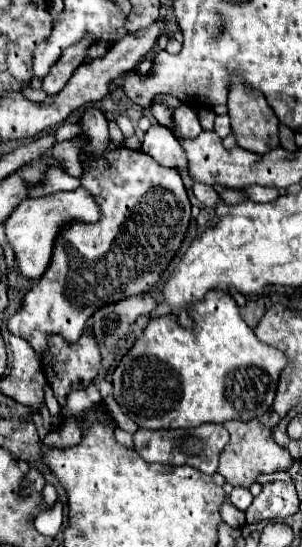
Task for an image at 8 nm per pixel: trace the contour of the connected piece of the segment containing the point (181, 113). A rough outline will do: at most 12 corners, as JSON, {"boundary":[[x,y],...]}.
{"boundary":[[187,105],[173,111],[175,125],[183,137],[203,131],[197,113]]}

